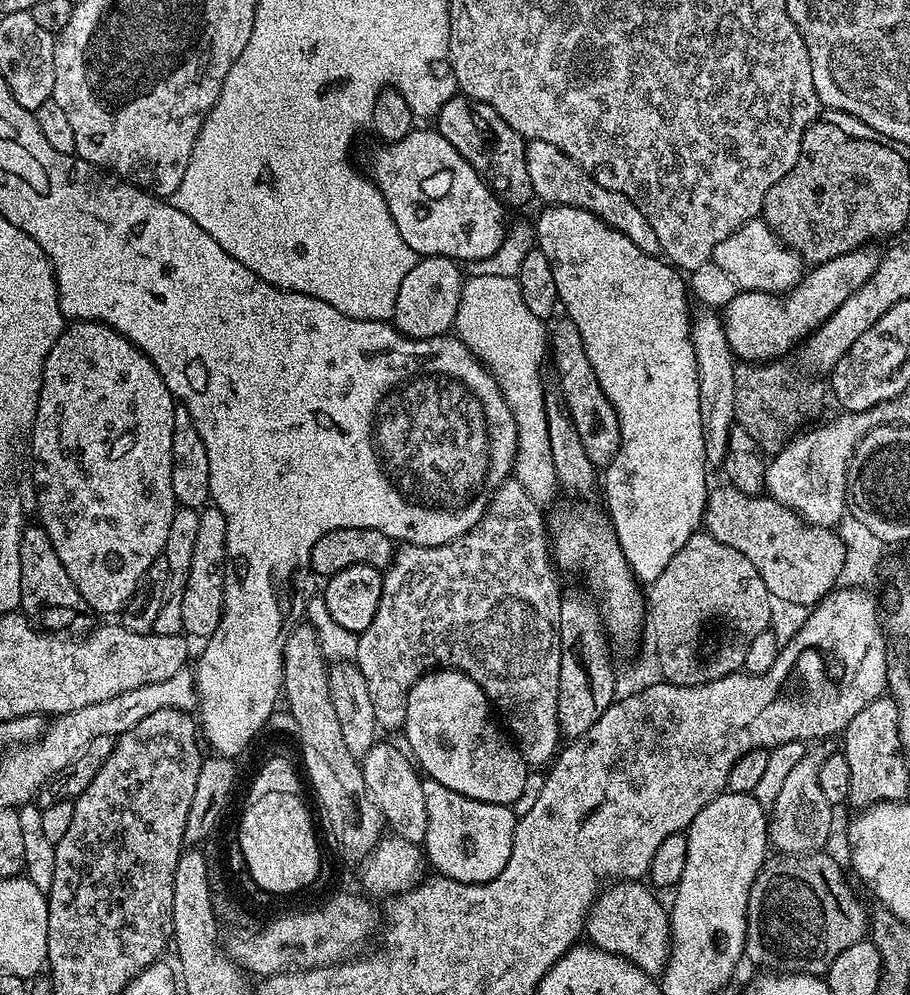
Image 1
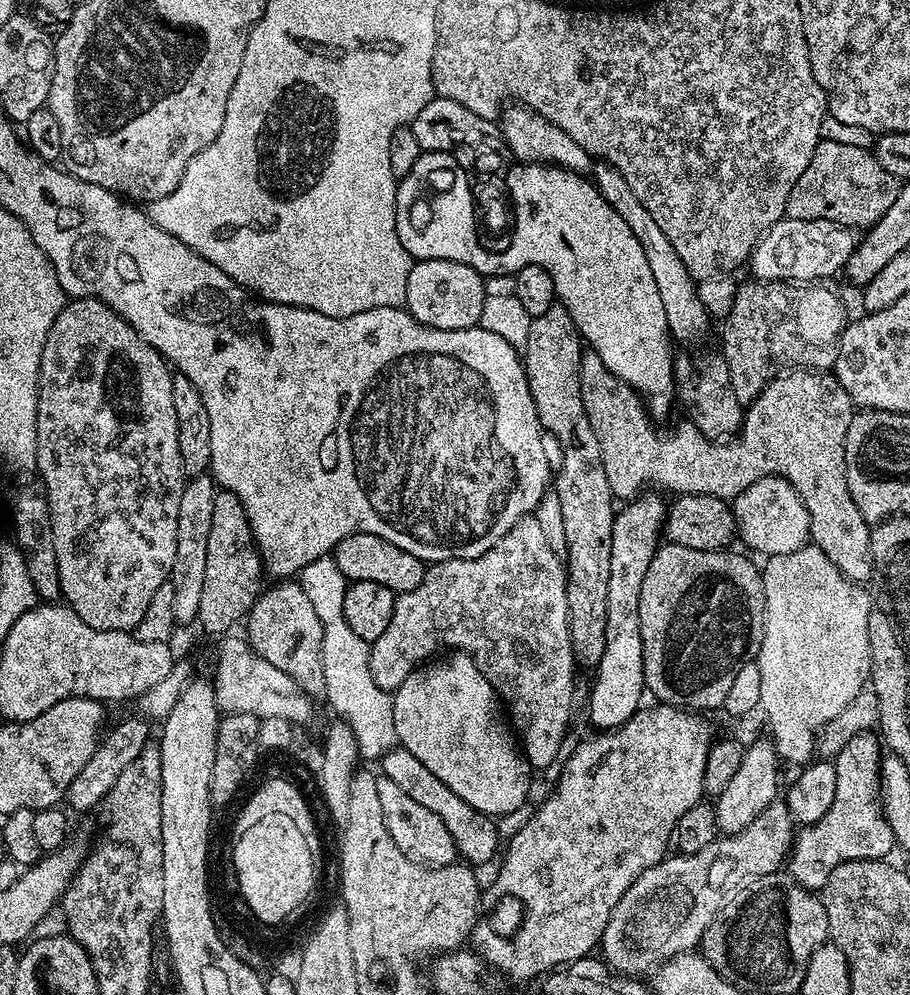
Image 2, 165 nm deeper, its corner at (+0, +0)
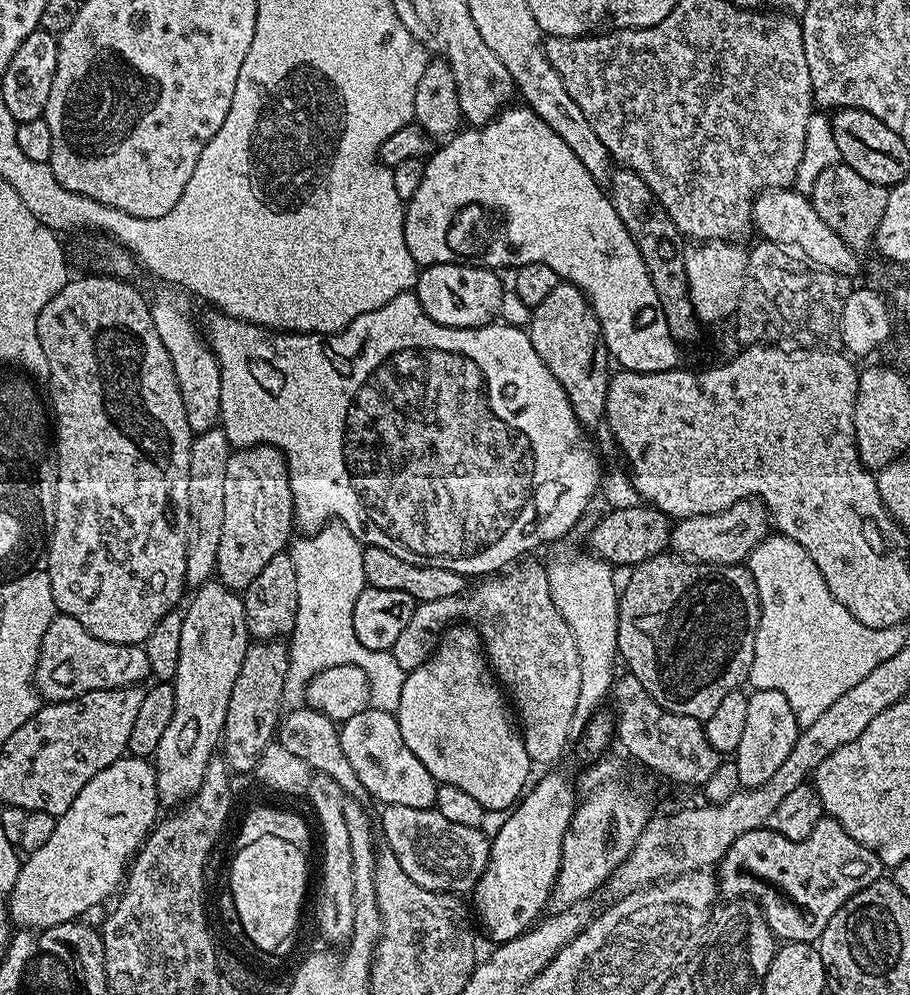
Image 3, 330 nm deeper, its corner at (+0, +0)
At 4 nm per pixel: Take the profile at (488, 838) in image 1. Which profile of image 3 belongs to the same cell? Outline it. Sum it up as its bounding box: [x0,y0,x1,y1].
[339,707,438,808]

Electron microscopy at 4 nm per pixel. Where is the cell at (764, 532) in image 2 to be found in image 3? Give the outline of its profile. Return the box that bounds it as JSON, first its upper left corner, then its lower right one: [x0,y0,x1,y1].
[670,500,770,564]

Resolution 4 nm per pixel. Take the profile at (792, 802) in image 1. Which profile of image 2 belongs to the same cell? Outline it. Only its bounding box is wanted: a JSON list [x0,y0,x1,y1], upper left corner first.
[598,802,794,978]

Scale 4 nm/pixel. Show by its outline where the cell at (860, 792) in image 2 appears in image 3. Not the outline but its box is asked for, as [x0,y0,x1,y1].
[718,818,886,944]

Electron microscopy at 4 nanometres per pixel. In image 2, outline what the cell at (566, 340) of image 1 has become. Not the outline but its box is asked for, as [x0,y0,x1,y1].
[580,350,874,582]

